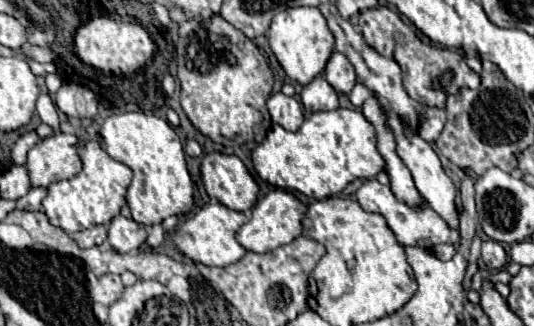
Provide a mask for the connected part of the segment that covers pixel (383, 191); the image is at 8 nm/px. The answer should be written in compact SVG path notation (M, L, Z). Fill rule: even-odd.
M366 180L358 190L356 190L356 200L360 202L360 206L366 212L378 212L388 220L390 230L396 234L396 240L402 246L420 246L420 248L434 248L438 244L456 244L458 242L458 230L450 228L446 224L446 220L442 220L442 216L438 216L438 212L434 212L426 200L422 200L422 204L418 208L412 208L408 204L402 204L394 192L390 190L390 186L380 184L378 180ZM452 230L452 236L450 236Z

